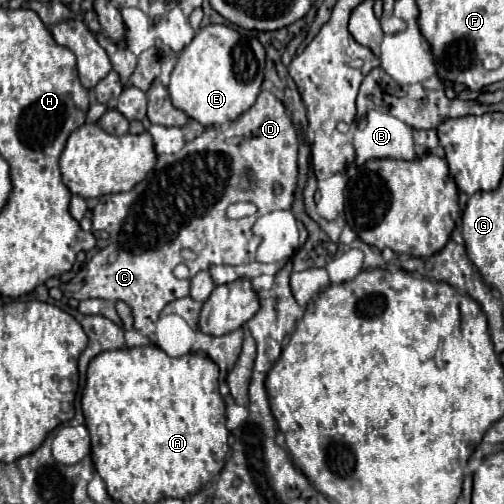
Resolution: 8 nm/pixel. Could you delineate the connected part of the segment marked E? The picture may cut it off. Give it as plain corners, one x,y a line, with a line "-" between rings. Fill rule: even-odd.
208,25
196,33
190,45
178,55
170,75
168,93
172,105
204,127
224,125
246,113
264,79
264,47
258,39
244,39
228,25

